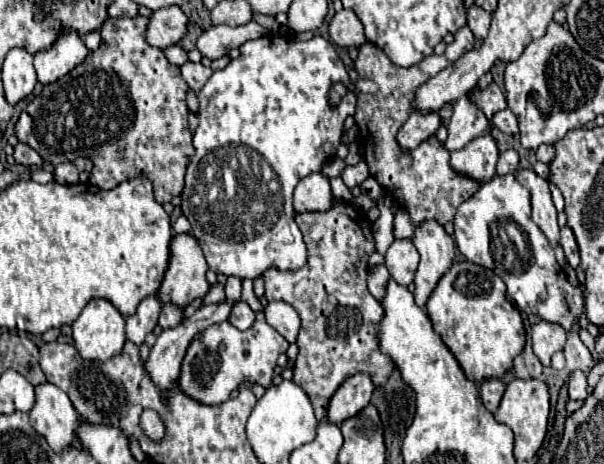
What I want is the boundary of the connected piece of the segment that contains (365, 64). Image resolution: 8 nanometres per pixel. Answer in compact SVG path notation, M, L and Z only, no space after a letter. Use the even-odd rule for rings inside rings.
M462 27L454 33L454 41L450 45L446 45L446 51L444 55L430 55L426 57L424 61L420 61L418 65L414 67L398 67L394 65L386 53L382 49L378 49L376 45L372 43L364 43L358 47L358 59L354 63L356 71L358 71L358 81L356 81L356 89L360 93L358 97L358 107L356 107L356 115L354 115L354 121L360 129L360 147L364 149L364 161L368 163L368 171L370 171L370 177L374 177L390 195L394 195L394 199L400 203L402 209L406 209L412 217L412 223L422 223L422 221L428 221L428 219L434 219L438 223L448 223L454 219L454 213L458 209L458 205L462 201L466 201L468 197L472 197L478 189L480 189L480 181L474 181L472 177L466 177L466 175L460 175L456 173L452 167L450 167L450 153L446 151L446 147L436 139L436 137L428 137L426 141L422 141L416 149L408 151L408 149L402 149L396 141L396 135L398 135L398 129L404 125L406 117L410 117L410 113L414 111L414 93L420 85L424 85L430 77L436 77L442 69L450 67L458 57L462 57L466 51L470 51L474 47L474 35L470 33L468 27Z

